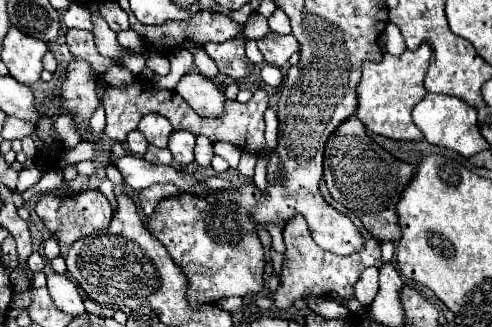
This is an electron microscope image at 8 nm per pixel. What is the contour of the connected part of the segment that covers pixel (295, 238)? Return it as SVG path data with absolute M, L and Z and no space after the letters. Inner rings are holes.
M321 179L319 183L319 190L321 195L325 197L325 201L334 207L337 211L347 215L361 231L361 235L365 235L365 245L361 251L353 253L353 255L335 255L331 251L321 251L315 241L311 239L311 233L307 229L307 223L303 217L295 217L293 221L289 221L283 229L283 241L285 241L285 261L283 261L283 271L281 271L281 287L277 289L275 293L275 305L279 309L287 309L293 305L295 299L301 299L301 297L315 297L315 299L323 299L325 295L331 297L333 293L339 295L339 297L351 297L353 295L353 285L357 283L357 279L361 277L361 273L367 269L367 267L381 267L383 261L381 261L381 247L377 241L373 241L373 237L369 237L369 231L365 227L361 227L362 223L360 219L357 219L351 211L341 205L340 203L333 201L333 197L329 195L327 191L327 185L325 181Z

